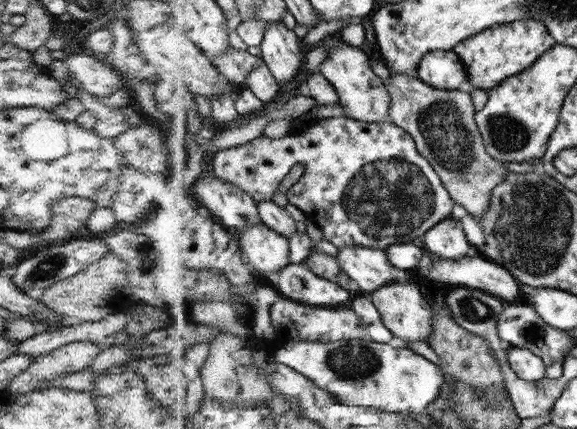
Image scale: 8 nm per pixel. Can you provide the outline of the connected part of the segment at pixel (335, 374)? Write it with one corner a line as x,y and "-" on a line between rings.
369,338
341,341
283,341
277,352
277,361
293,366
307,375
319,387
333,392
345,405
376,407
393,413
425,413
429,404
440,396
441,387
446,381
444,370
421,356
417,350
381,343

